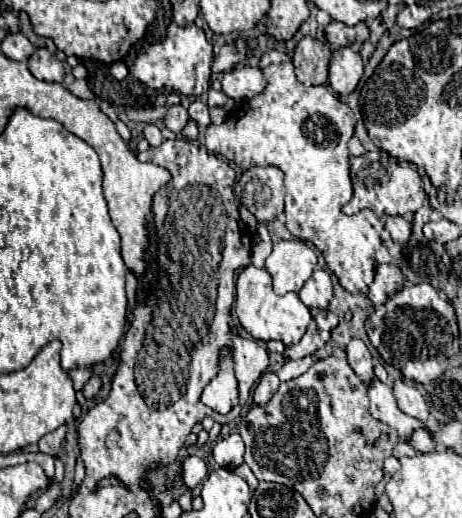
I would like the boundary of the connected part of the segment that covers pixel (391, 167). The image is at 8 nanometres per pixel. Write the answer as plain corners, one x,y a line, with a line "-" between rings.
350,159
350,177
354,185
354,197
342,207
346,215
354,215
362,209
372,209
376,215
406,215
416,213
424,199
424,185
416,167
398,163
398,159

